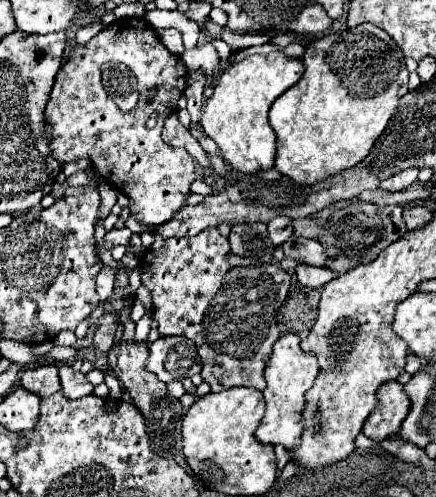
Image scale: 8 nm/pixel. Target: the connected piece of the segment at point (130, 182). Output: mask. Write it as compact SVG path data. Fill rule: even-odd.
M121 18L121 20L115 20L111 26L107 26L103 32L99 32L95 38L91 38L87 44L73 48L71 56L69 56L67 62L61 66L61 70L59 70L59 74L57 74L57 78L55 78L55 86L53 86L53 92L51 92L51 100L49 100L49 106L47 106L47 110L45 110L45 116L47 116L49 126L51 126L51 142L49 142L51 156L53 156L57 162L61 162L61 164L71 162L71 160L77 160L77 158L87 158L87 160L91 160L91 164L97 168L99 176L103 176L105 182L113 184L119 192L123 192L125 196L129 196L129 200L131 200L129 212L131 212L131 216L133 216L137 222L161 226L161 224L165 224L165 222L169 222L169 220L173 220L175 214L185 206L185 200L187 200L187 196L191 194L191 184L193 184L193 180L197 178L197 174L195 174L195 162L193 162L193 158L189 156L189 152L187 152L187 150L181 150L181 148L173 148L173 146L169 146L169 144L165 144L165 142L161 140L161 128L163 128L163 122L165 122L163 118L167 118L171 112L177 110L177 100L179 100L179 96L183 94L185 86L187 86L187 68L185 68L181 56L171 54L171 52L161 44L161 40L159 40L155 28L153 28L145 18ZM103 66L109 66L107 70L111 70L113 66L115 66L115 68L117 68L117 66L123 66L125 70L131 70L131 72L135 74L135 78L137 78L139 102L137 102L137 106L135 106L133 110L123 112L123 110L115 104L113 96L107 94L107 88L103 86ZM149 90L155 90L155 96L153 96L151 104L147 104L147 100L149 100Z

